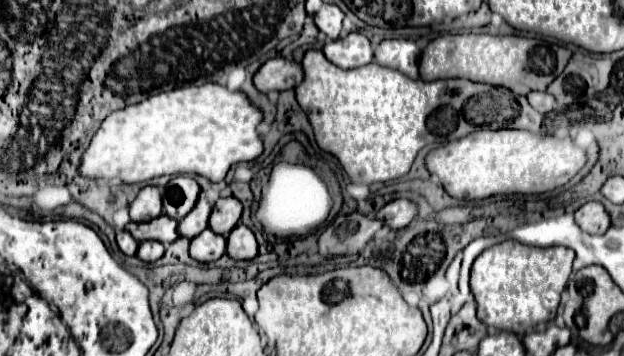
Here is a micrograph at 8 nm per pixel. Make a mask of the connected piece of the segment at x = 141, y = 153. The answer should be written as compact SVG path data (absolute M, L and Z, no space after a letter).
M204 83L200 87L180 87L168 93L152 95L136 105L110 113L96 131L90 147L86 149L80 165L80 173L90 179L122 179L124 183L142 183L160 175L196 173L210 181L222 181L228 169L242 161L254 161L264 151L258 125L264 113L256 107L246 93L230 91L218 83Z

